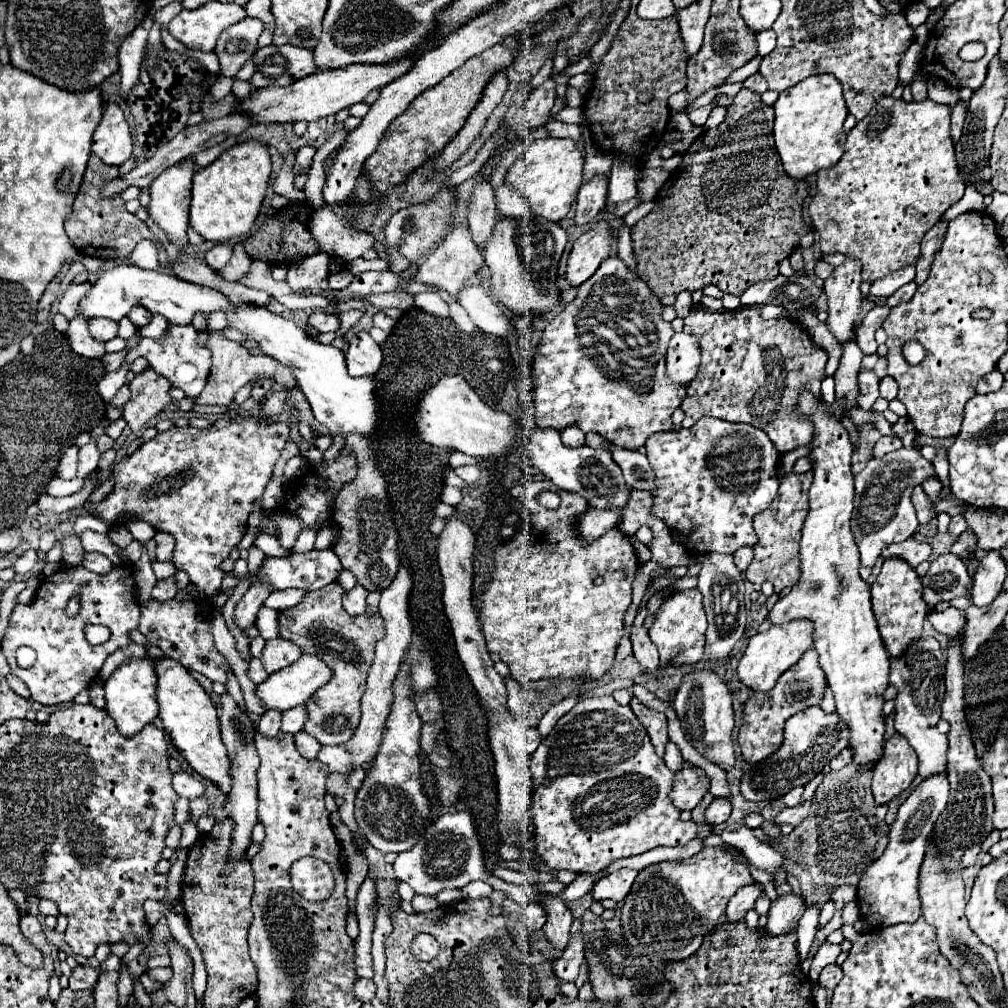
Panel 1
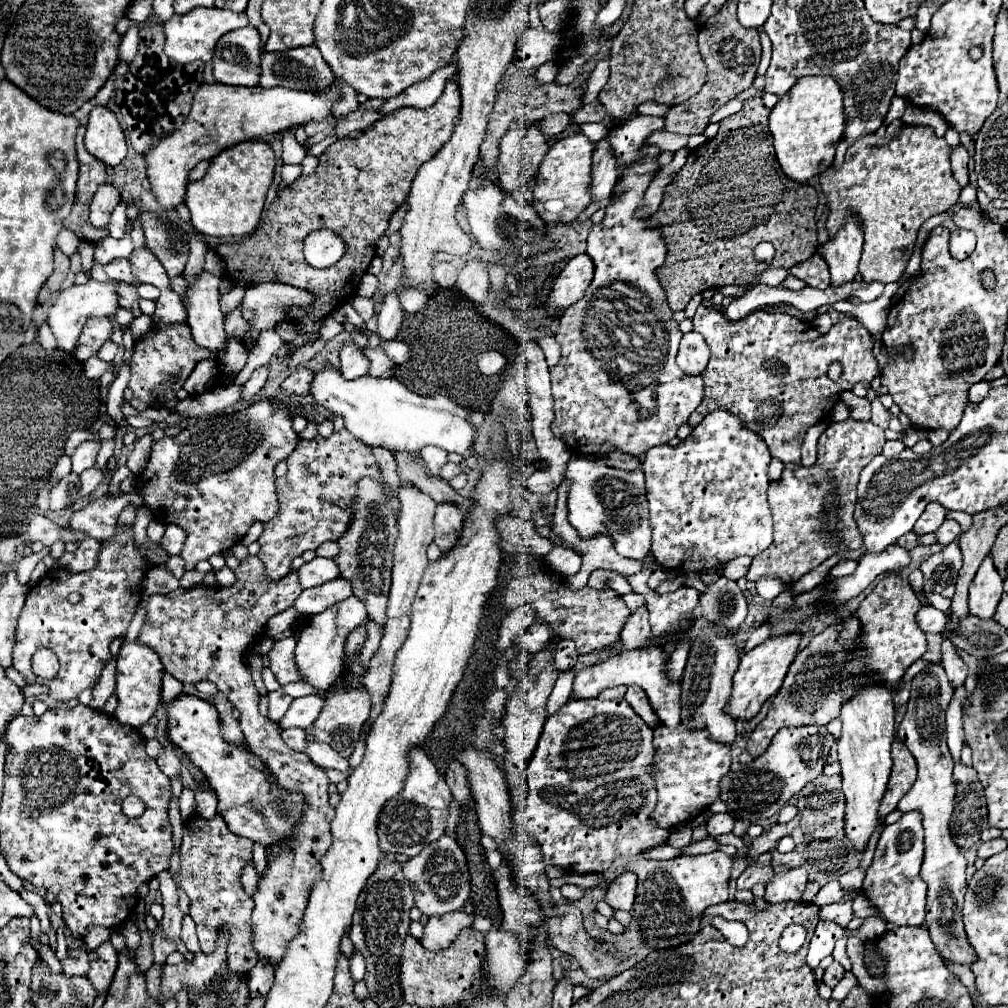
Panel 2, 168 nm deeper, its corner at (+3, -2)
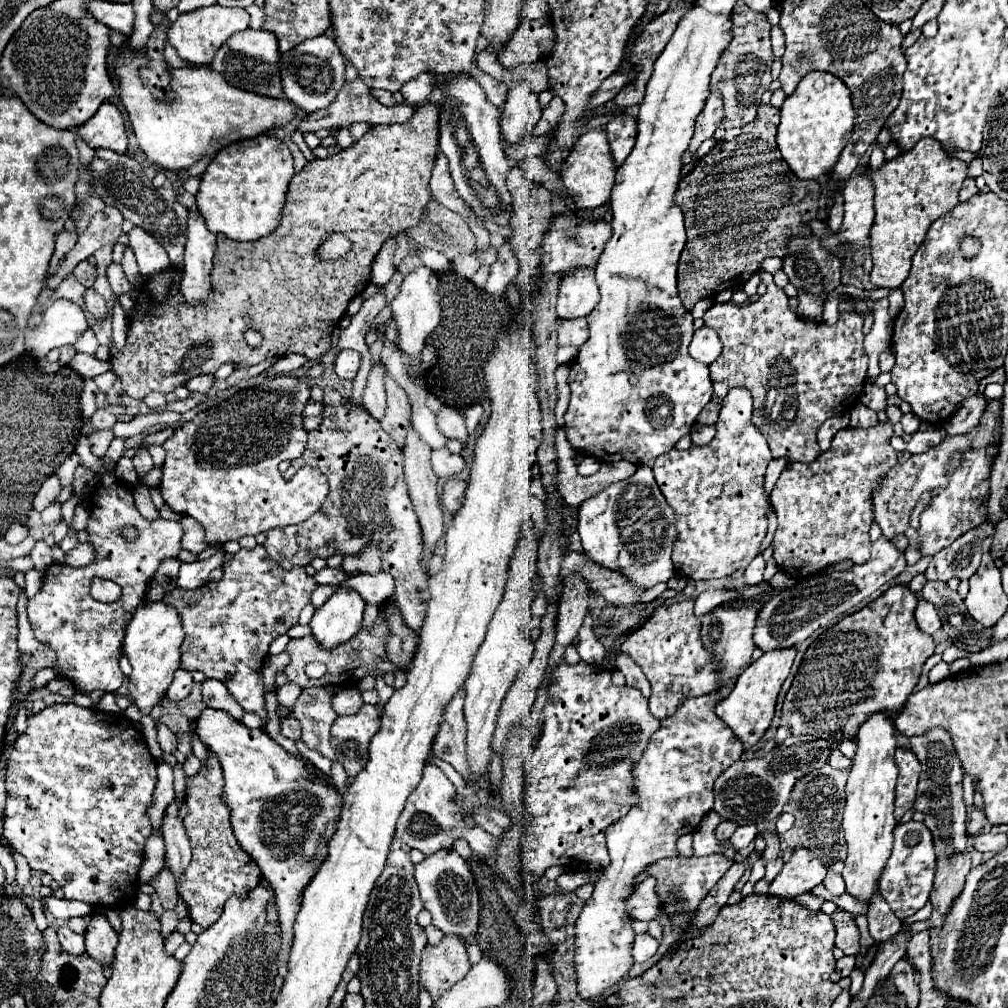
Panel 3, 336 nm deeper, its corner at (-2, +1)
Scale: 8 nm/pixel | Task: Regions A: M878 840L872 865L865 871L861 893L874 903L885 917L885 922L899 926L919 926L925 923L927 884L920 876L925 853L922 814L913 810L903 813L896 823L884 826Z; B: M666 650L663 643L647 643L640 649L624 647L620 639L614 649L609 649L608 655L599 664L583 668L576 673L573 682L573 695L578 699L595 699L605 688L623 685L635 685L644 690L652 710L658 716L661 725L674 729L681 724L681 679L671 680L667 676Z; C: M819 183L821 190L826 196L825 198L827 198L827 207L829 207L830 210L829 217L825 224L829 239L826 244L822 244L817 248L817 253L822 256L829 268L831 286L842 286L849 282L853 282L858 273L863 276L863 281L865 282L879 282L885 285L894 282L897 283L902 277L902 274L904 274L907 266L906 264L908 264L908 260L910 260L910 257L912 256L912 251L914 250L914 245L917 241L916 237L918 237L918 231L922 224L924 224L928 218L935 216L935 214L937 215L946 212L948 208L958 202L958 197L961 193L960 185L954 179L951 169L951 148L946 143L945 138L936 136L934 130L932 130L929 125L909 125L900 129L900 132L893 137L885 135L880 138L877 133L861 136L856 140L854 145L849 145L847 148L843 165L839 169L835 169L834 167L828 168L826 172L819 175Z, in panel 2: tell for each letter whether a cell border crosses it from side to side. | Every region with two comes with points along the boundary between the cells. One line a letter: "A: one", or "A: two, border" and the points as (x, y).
A: one
B: one
C: two, border (829, 237), (843, 224), (852, 211), (857, 214), (863, 231), (859, 272)

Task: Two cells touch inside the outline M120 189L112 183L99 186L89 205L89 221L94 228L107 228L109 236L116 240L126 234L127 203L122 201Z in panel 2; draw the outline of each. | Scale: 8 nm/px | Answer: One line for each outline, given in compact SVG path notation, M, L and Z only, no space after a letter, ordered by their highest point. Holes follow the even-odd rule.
M112 183L99 186L89 205L89 221L94 228L107 228L112 211L122 203L120 189Z
M126 202L118 204L118 207L112 211L111 218L107 226L109 236L116 240L124 238L124 235L126 234L126 222L128 220L128 217L126 216L127 205L128 204Z

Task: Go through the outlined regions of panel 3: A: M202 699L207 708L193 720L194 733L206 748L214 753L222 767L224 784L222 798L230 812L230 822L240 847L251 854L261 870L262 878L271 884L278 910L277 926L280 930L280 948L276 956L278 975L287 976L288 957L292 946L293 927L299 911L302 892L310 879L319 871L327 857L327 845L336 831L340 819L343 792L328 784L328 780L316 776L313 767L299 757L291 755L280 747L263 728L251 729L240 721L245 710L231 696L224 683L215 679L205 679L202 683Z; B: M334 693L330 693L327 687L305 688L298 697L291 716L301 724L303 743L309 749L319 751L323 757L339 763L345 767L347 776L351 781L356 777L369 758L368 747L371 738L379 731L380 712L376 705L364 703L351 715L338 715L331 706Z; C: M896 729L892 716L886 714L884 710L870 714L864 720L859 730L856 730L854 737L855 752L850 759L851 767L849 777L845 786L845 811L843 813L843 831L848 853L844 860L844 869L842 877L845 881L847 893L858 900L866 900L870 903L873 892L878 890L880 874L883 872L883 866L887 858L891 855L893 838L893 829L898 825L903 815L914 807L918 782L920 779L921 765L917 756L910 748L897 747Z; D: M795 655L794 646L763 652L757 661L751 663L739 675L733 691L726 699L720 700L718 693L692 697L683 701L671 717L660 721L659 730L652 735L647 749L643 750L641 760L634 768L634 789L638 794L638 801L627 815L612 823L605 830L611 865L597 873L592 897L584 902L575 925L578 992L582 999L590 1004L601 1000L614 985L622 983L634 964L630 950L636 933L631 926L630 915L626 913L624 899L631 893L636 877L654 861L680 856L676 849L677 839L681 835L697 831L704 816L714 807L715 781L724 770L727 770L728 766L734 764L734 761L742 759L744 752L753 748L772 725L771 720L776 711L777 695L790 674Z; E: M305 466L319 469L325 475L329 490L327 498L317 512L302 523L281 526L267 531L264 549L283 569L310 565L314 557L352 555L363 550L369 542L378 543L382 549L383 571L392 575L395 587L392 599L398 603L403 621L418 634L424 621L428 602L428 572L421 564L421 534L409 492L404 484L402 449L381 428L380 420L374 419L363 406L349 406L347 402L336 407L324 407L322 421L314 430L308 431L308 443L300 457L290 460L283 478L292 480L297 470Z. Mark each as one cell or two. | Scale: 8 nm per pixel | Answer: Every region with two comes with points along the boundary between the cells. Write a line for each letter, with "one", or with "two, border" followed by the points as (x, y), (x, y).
A: two, border (207, 706), (220, 707), (239, 722)
B: two, border (337, 716), (329, 728), (329, 741), (338, 760)
C: two, border (897, 747), (893, 754), (898, 769), (893, 799), (893, 815), (898, 821)
D: two, border (719, 699), (714, 707), (714, 712), (746, 749)
E: one

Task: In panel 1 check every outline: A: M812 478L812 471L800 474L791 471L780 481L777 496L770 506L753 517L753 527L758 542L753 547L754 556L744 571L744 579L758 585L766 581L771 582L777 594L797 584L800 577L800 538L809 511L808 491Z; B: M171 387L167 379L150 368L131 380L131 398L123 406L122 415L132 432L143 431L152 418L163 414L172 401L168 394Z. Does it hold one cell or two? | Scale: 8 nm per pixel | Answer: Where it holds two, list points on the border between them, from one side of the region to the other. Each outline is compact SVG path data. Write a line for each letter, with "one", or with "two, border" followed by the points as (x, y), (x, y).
A: one
B: one

